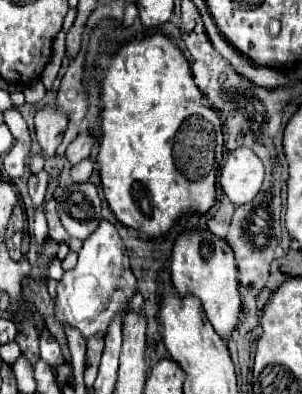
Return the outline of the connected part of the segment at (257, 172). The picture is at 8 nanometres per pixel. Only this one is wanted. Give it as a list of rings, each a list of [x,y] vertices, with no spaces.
[[[247,147],[231,151],[221,169],[219,183],[231,203],[235,205],[249,203],[259,193],[263,183],[261,159]]]

